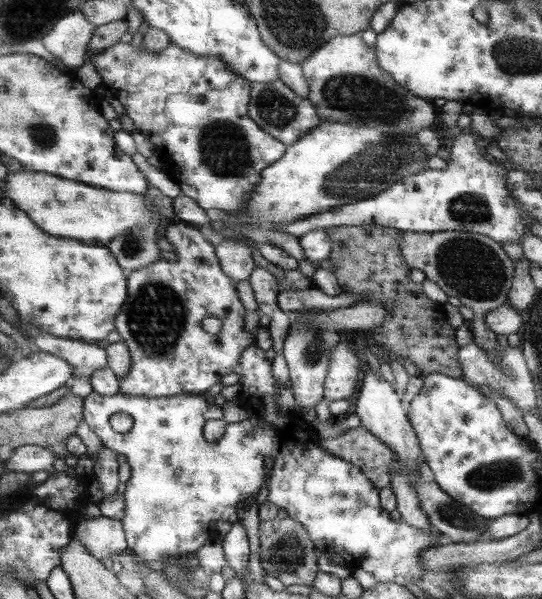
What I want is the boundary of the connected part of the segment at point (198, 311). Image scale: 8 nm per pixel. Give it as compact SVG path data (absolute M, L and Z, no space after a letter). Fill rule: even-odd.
M179 223L167 226L164 232L164 237L174 246L175 250L173 253L177 256L177 260L173 263L161 259L158 262L154 262L149 267L140 268L139 270L134 270L128 274L128 283L130 284L130 296L128 297L128 302L123 305L122 311L118 314L116 319L116 325L118 326L117 332L119 332L122 340L127 343L127 346L130 348L132 354L133 366L132 370L121 378L121 390L120 392L130 397L136 396L148 396L155 398L170 397L175 395L180 395L183 393L192 394L192 395L204 395L204 392L207 392L211 386L219 384L223 376L227 374L233 374L233 372L239 374L240 366L242 363L242 354L249 348L251 345L255 344L256 339L254 333L245 331L245 306L243 302L239 300L239 292L233 284L233 281L230 279L230 276L227 276L227 273L223 270L222 264L220 263L218 253L216 252L216 246L213 246L211 242L205 239L203 232L199 231L198 226L191 226L190 224ZM207 316L215 316L222 320L222 325L220 331L215 334L211 332L205 332L203 328L203 320Z

